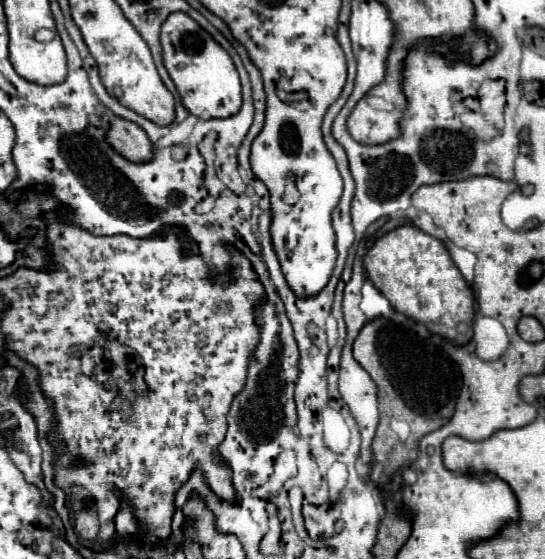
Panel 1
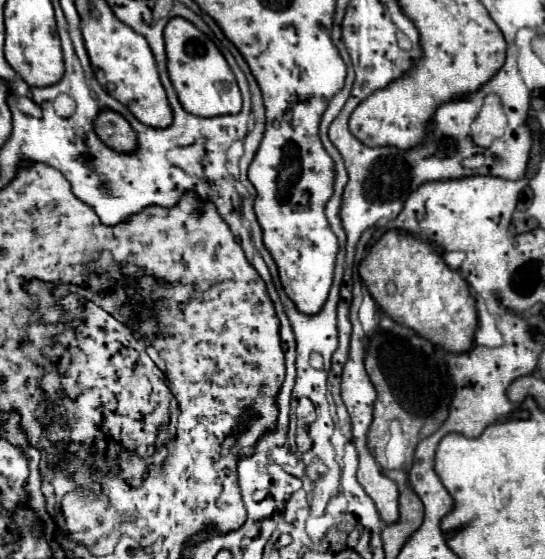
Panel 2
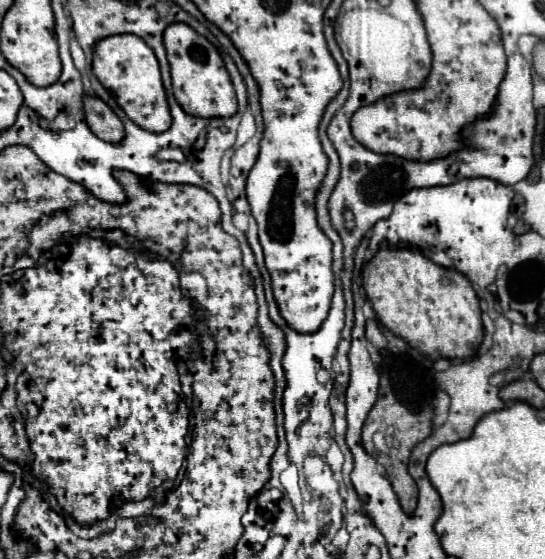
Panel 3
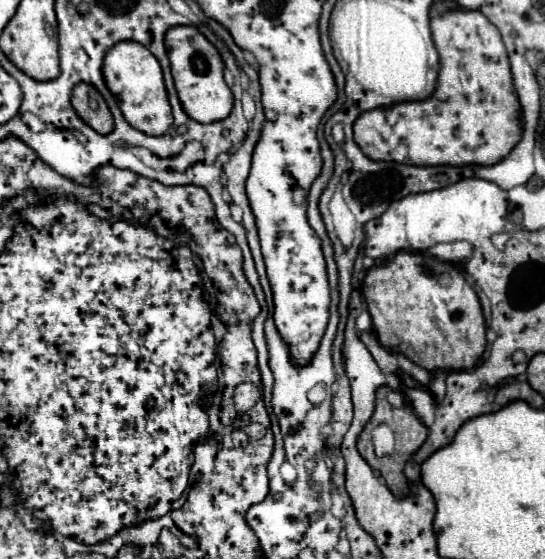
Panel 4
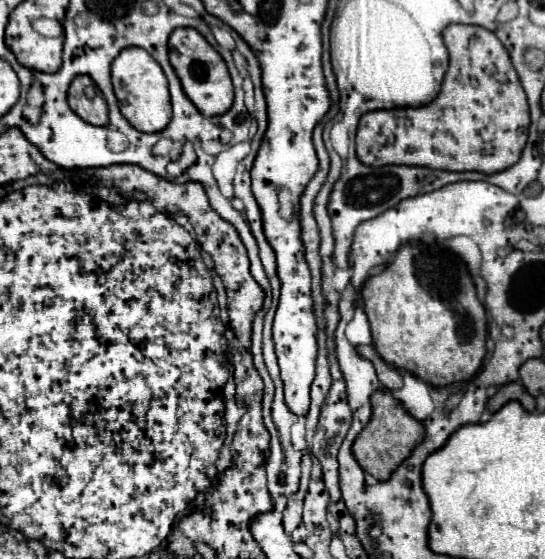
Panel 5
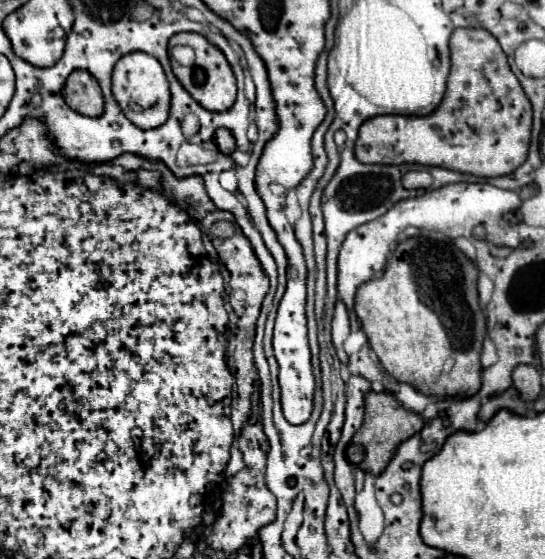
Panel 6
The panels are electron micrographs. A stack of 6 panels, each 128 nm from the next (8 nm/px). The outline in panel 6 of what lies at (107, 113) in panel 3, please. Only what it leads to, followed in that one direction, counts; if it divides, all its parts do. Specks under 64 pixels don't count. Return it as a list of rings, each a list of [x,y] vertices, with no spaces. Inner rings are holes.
[[[76,70],[68,76],[64,86],[64,100],[72,110],[84,116],[96,118],[96,116],[102,116],[104,112],[102,90],[96,78],[86,70]]]

